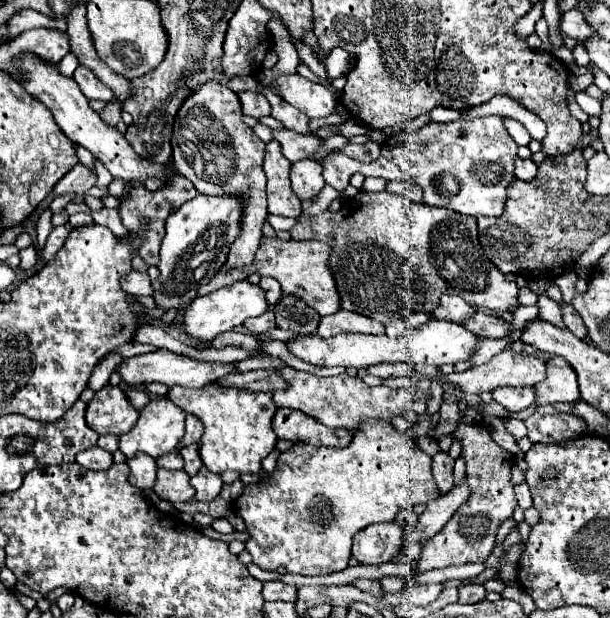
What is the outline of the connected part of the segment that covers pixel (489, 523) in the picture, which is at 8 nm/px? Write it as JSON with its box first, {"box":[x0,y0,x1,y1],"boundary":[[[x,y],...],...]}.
{"box":[417,423,517,572],"boundary":[[[459,423],[459,427],[453,433],[457,439],[461,439],[463,445],[463,457],[467,461],[467,481],[479,483],[471,485],[471,499],[459,507],[459,511],[453,515],[453,519],[439,531],[435,537],[431,537],[422,547],[420,559],[417,562],[419,572],[431,571],[431,569],[443,569],[449,565],[463,565],[463,563],[477,563],[487,561],[495,537],[497,527],[513,515],[513,509],[517,507],[515,499],[515,485],[511,481],[511,467],[515,457],[499,447],[485,425],[465,425]]]}

